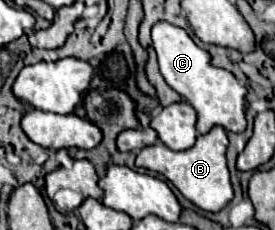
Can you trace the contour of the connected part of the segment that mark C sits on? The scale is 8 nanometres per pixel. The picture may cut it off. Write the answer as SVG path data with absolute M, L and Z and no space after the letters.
M168 22L154 24L152 42L154 42L154 50L158 54L160 72L162 72L164 80L182 98L186 98L192 104L192 108L198 112L196 128L200 134L210 132L214 126L224 126L230 132L244 132L246 130L246 118L244 118L246 88L228 70L214 68L210 64L208 52L198 48L182 28L172 26Z

